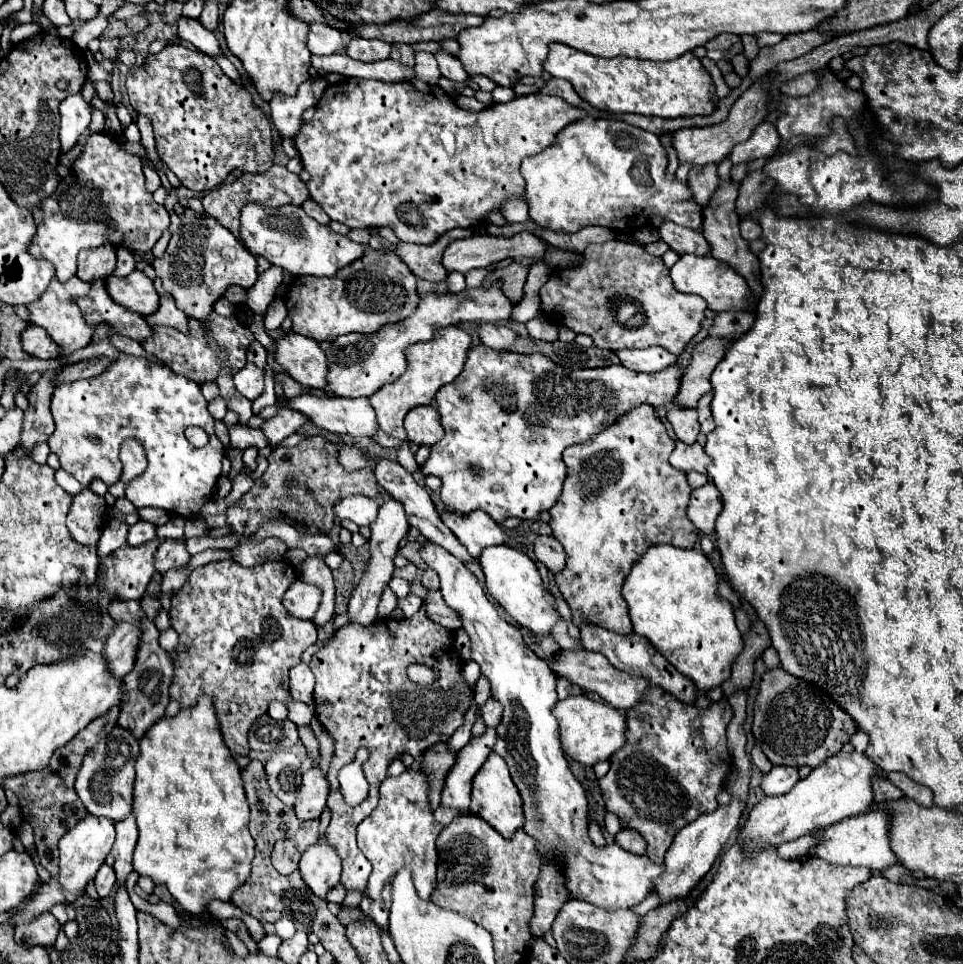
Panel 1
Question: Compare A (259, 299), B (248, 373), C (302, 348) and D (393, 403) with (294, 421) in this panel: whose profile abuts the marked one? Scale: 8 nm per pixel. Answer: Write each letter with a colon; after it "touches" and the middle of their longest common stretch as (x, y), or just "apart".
A: apart
B: apart
C: apart
D: apart

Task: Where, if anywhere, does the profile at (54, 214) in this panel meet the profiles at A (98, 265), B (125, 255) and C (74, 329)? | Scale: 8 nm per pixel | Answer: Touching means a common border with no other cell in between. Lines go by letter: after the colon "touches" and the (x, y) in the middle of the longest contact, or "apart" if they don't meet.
A: touches (91, 248)
B: touches (125, 247)
C: touches (65, 280)

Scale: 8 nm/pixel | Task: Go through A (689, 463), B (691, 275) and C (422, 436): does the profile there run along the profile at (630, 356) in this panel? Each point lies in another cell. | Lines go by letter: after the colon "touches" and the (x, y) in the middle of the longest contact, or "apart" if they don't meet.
A: apart
B: apart
C: apart

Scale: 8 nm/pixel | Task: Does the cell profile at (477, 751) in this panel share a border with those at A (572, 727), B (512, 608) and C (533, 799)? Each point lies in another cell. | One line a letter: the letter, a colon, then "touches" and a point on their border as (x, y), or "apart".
A: apart
B: apart
C: touches (495, 739)

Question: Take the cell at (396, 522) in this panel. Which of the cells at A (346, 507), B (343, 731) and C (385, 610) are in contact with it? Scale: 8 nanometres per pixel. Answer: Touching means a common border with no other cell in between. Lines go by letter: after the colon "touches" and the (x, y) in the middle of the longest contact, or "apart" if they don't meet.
A: touches (376, 515)
B: touches (362, 625)
C: touches (379, 600)

